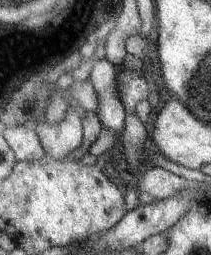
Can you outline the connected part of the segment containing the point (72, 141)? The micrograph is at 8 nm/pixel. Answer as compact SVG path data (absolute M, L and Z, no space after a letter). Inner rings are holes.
M68 108L66 118L60 124L50 126L44 120L36 126L36 134L48 158L64 160L82 144L82 118L72 108Z

